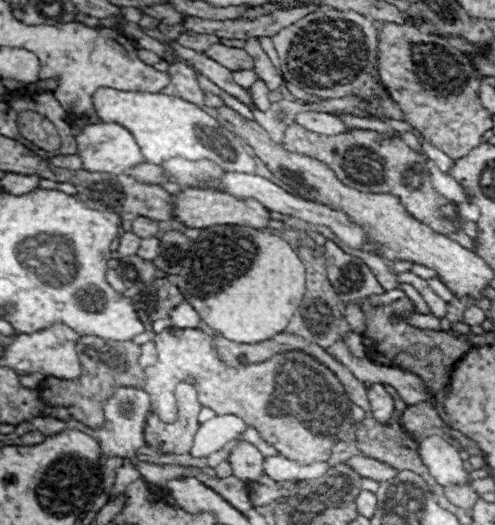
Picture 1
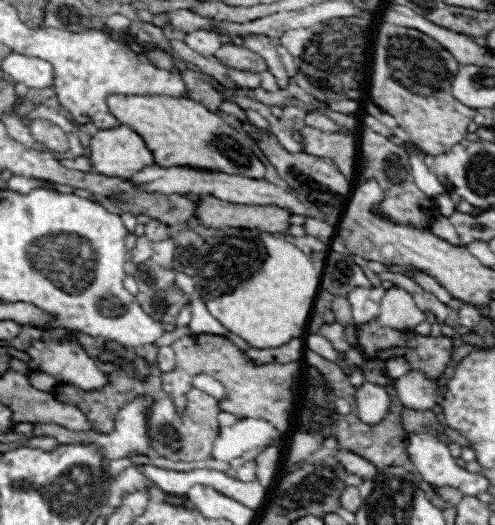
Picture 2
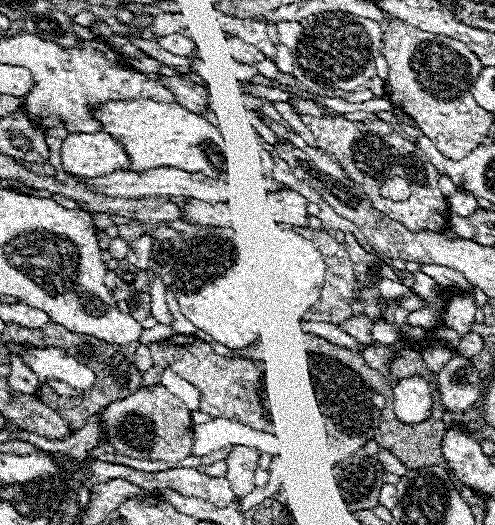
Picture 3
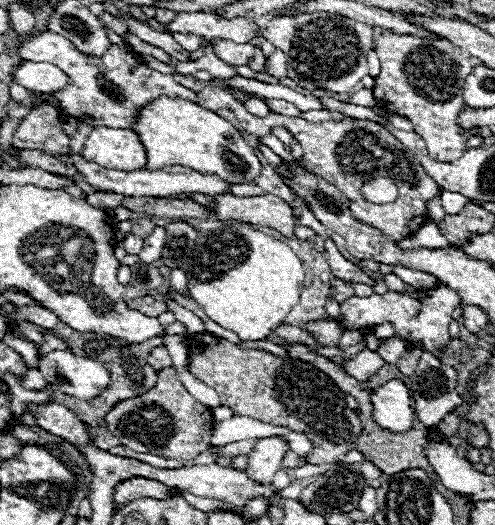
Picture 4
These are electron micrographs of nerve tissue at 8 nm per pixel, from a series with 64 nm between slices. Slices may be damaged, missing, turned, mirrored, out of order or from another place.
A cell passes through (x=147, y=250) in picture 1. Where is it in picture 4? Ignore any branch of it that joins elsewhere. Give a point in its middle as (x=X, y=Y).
(x=153, y=244)

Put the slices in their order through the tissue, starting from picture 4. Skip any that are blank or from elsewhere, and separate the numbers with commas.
4, 3, 2, 1

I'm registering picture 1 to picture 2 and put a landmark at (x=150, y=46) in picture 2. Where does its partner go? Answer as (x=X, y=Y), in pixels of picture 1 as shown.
(x=142, y=44)

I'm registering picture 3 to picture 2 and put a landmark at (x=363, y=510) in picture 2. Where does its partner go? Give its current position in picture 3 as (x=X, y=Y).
(x=398, y=509)

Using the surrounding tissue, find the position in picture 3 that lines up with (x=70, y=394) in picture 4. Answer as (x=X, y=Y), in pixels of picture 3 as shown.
(x=60, y=397)

